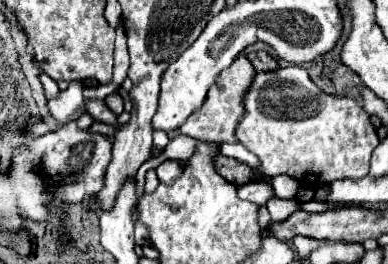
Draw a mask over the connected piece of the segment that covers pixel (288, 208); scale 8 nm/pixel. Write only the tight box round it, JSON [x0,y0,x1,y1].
[266,198,300,222]

